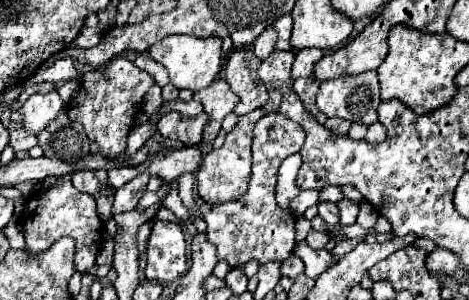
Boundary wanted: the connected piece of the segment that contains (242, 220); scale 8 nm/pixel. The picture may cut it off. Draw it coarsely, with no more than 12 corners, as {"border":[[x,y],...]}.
{"border":[[283,114],[255,124],[249,190],[205,214],[229,266],[281,262],[295,214],[277,206],[279,164],[305,130]]}

